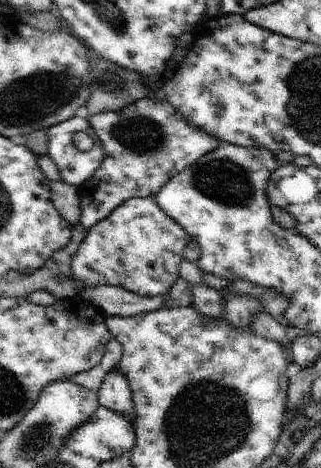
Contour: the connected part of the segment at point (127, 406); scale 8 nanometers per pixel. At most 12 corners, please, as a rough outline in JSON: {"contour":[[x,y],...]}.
{"contour":[[116,366],[97,391],[100,406],[133,417],[130,384]]}

